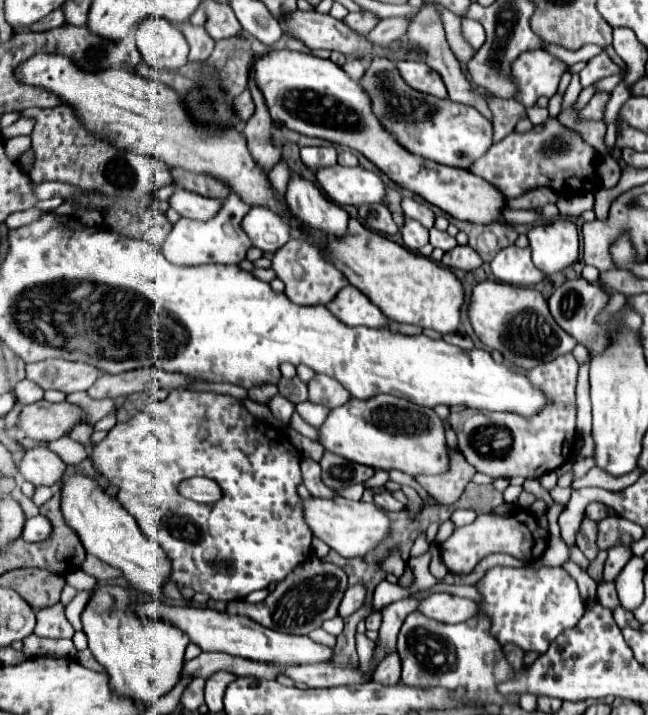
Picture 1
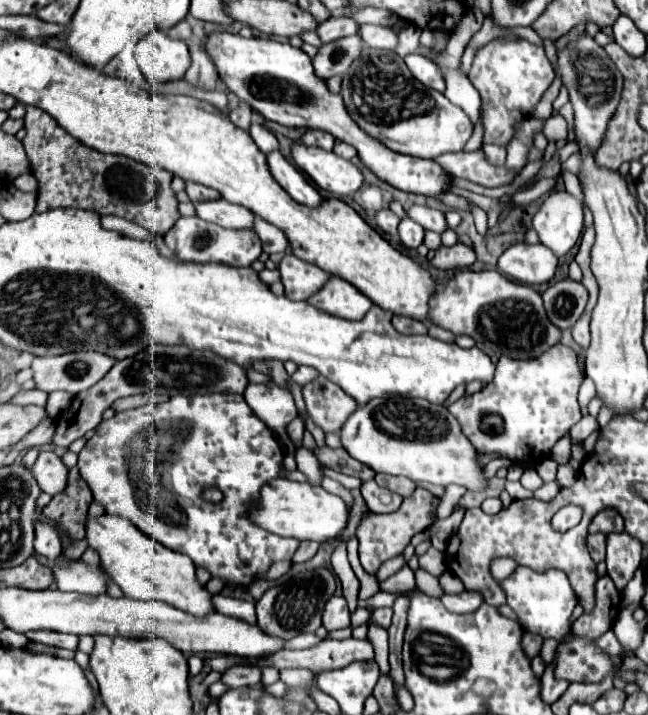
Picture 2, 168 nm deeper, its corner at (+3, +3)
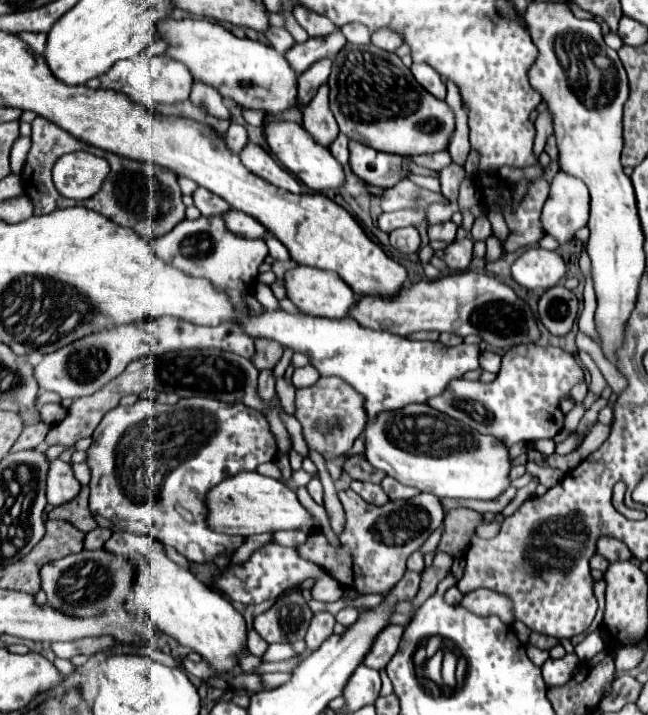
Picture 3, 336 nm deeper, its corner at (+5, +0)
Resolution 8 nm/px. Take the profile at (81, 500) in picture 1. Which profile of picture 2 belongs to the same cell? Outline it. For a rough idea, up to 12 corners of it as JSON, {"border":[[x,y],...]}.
{"border":[[120,516],[88,518],[86,540],[134,600],[214,612],[186,554]]}

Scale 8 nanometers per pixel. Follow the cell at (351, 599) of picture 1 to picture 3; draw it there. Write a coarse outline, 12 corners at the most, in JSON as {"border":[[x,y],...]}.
{"border":[[314,615],[306,647],[318,649],[334,633],[334,615]]}

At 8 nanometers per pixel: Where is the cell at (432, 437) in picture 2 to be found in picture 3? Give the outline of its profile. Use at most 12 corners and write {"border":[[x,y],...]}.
{"border":[[426,403],[364,427],[402,485],[494,499],[508,449]]}

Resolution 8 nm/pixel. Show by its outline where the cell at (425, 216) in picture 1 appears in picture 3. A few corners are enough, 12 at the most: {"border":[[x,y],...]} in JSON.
{"border":[[454,221],[428,227],[430,241],[452,243],[456,239]]}

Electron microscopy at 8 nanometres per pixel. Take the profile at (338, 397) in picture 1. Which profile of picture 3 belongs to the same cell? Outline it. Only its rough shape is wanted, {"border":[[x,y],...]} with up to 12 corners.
{"border":[[340,377],[296,389],[296,419],[324,459],[344,455],[368,421]]}

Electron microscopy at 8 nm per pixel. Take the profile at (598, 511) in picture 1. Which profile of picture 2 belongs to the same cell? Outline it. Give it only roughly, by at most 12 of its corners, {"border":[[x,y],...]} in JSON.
{"border":[[614,510],[594,516],[590,532],[622,532],[624,520]]}

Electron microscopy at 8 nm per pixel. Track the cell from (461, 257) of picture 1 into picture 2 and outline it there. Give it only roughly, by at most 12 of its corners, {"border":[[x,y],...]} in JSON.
{"border":[[454,244],[436,250],[432,264],[444,270],[470,268],[472,246]]}

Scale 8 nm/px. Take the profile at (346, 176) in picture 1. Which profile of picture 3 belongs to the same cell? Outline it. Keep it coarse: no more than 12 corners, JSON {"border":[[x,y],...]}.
{"border":[[272,121],[266,141],[314,191],[346,185],[330,149],[300,125]]}

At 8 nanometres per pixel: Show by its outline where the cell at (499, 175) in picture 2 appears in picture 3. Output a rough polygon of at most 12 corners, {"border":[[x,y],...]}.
{"border":[[448,151],[418,155],[412,161],[420,167],[442,171],[452,163]]}

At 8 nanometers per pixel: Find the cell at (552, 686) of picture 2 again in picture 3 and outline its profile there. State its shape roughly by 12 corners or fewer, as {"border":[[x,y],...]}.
{"border":[[578,657],[548,659],[542,677],[548,689],[566,685],[578,671]]}

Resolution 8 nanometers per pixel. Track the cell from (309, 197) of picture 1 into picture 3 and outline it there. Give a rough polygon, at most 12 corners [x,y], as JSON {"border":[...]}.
{"border":[[260,145],[240,151],[252,173],[280,189],[302,193],[298,179]]}

